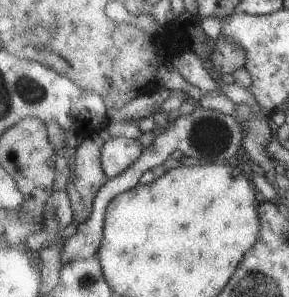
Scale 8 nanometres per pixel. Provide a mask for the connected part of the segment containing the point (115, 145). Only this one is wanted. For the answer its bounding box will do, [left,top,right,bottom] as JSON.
[103,136,146,178]

